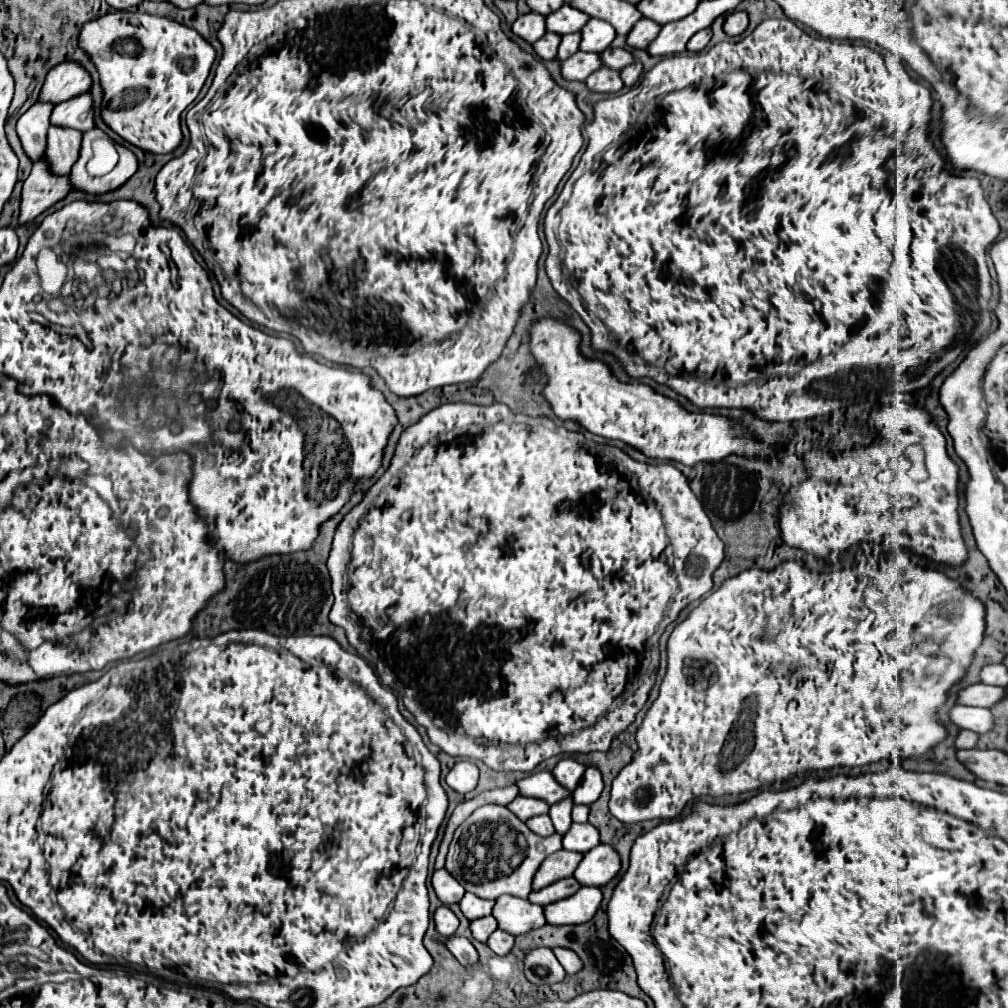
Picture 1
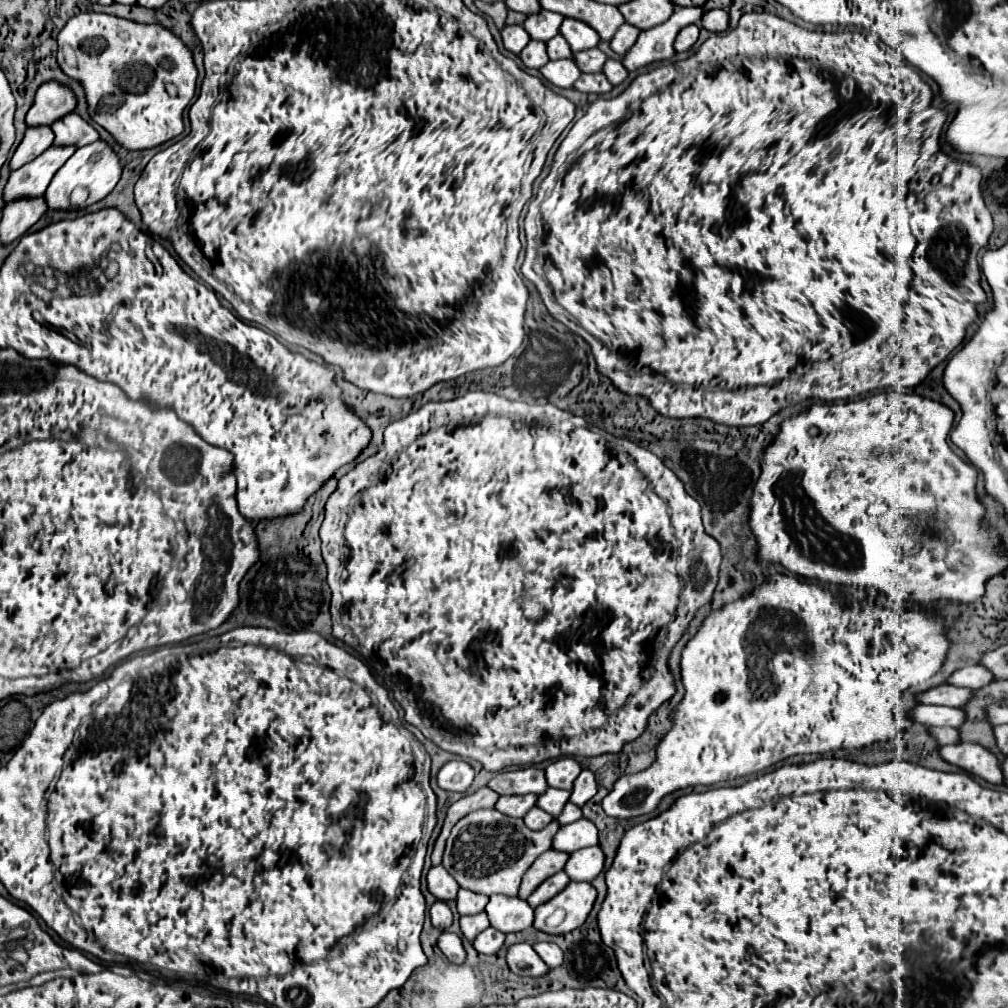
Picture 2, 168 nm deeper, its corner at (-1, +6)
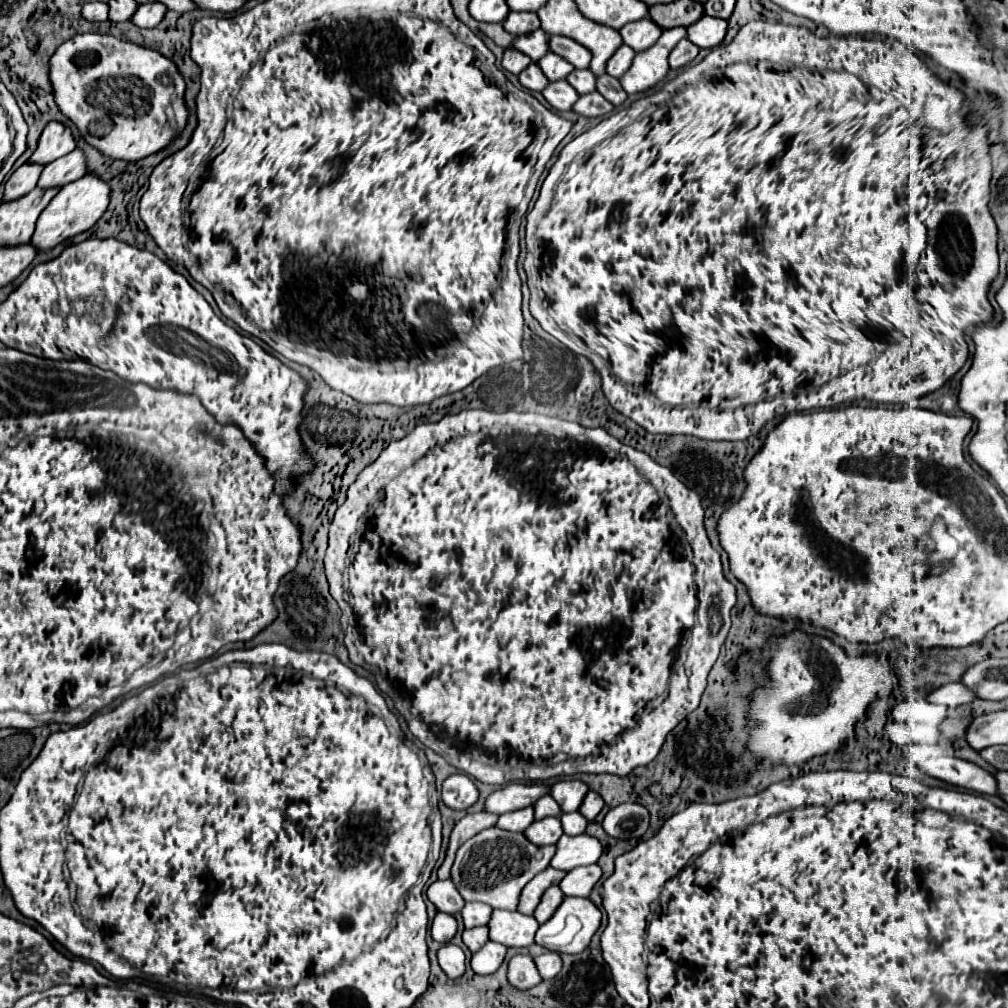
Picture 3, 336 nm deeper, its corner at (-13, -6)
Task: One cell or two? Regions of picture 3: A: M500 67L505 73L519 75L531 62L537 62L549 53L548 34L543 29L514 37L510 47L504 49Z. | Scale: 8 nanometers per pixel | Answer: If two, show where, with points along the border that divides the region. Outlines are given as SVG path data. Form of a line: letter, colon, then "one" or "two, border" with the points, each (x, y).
A: two, border (510, 47), (523, 52), (531, 61)

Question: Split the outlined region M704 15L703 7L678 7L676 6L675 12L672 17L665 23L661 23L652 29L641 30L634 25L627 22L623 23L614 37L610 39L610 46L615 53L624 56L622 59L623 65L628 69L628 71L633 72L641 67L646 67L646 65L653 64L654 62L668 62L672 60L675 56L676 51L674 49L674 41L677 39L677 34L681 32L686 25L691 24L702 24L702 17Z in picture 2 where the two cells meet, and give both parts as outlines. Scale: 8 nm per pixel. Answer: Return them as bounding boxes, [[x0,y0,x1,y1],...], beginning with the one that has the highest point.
[[623,7,703,72],[610,22,642,56]]

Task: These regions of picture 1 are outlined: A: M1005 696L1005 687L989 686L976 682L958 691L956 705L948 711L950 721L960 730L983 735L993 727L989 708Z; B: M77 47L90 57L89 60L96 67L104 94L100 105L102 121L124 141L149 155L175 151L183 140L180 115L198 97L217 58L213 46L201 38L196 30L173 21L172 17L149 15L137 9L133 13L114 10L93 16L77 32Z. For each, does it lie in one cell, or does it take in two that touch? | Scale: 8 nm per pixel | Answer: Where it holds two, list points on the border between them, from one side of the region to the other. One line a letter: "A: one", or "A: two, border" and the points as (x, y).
A: two, border (956, 704), (972, 706), (988, 708)
B: one

